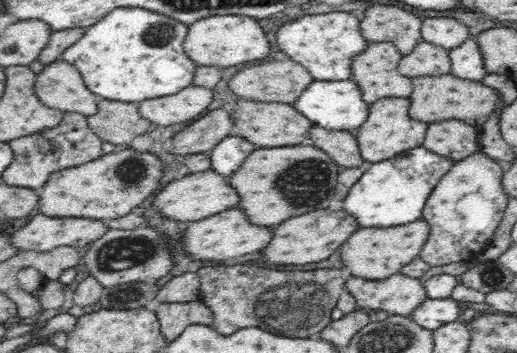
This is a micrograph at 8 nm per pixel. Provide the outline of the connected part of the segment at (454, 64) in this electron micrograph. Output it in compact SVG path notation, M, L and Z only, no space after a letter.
M475 37L465 40L458 48L453 48L449 51L449 56L450 73L453 76L469 80L481 80L488 74L481 48L479 48Z

